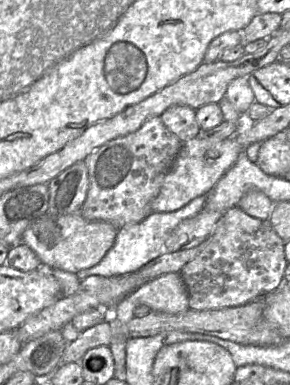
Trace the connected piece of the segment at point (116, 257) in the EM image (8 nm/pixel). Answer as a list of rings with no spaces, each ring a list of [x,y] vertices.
[[[201,195],[182,208],[172,212],[152,212],[142,221],[118,228],[115,242],[101,261],[93,267],[83,269],[78,273],[71,273],[59,269],[50,269],[52,275],[58,280],[62,297],[68,297],[76,293],[80,282],[90,276],[111,277],[137,271],[148,262],[162,255],[165,251],[165,242],[170,233],[183,220],[193,217],[200,212],[206,203],[206,195]]]

